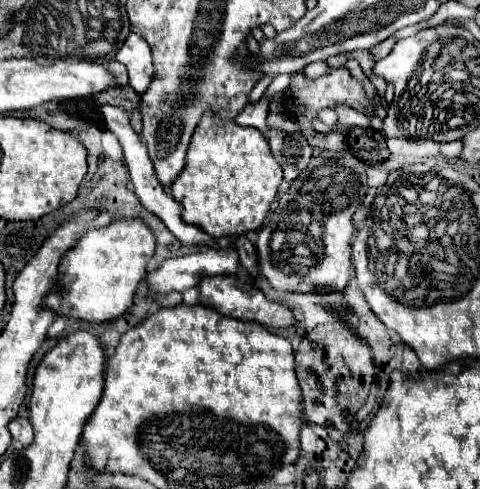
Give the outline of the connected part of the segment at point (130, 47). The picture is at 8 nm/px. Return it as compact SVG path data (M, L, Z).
M129 34L123 48L117 52L115 60L125 64L128 71L129 86L135 92L143 94L151 82L151 76L153 76L149 44L141 36Z

